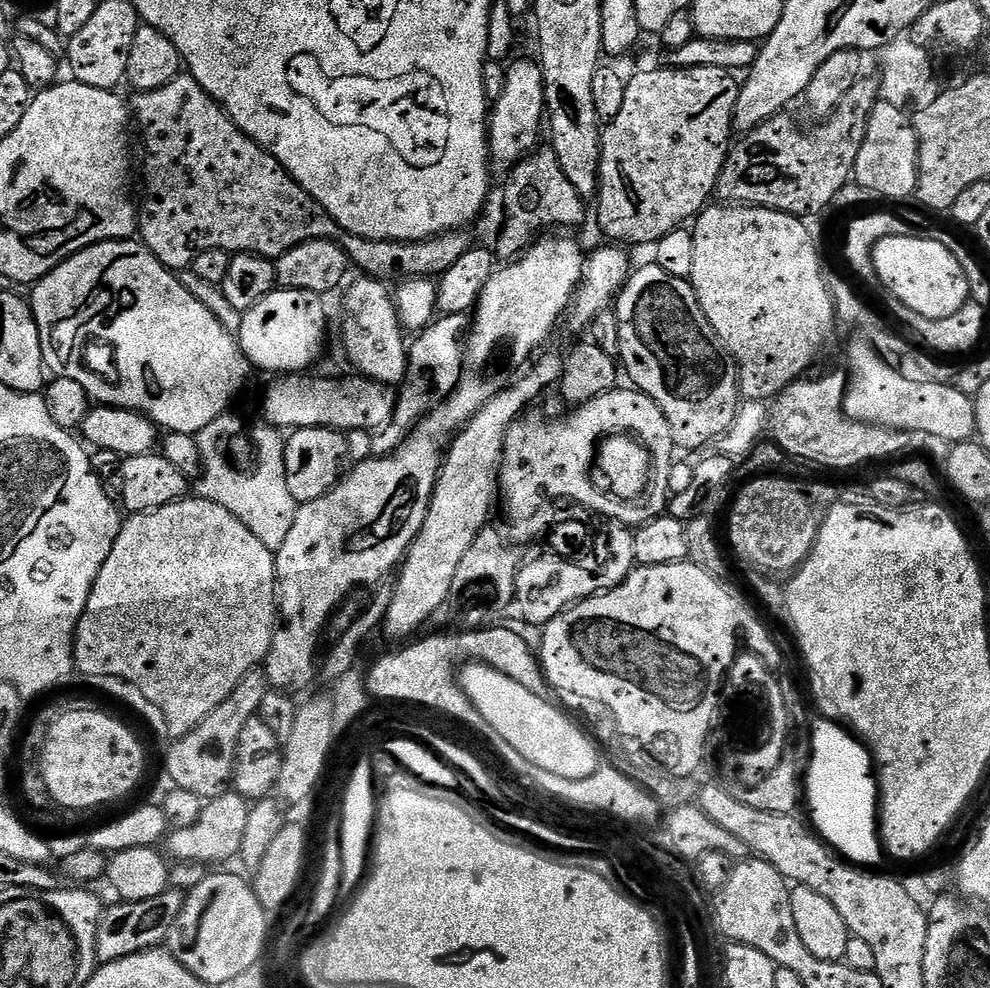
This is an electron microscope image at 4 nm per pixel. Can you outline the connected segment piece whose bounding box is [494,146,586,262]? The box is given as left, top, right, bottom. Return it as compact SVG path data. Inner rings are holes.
M537 147L535 152L507 173L506 180L508 185L502 193L504 225L494 244L501 261L511 262L520 257L536 243L541 234L555 229L552 228L555 224L560 227L557 229L572 230L568 228L583 222L585 197L580 196L574 186L570 186L570 178L562 174L562 166L558 166L558 158L551 147Z

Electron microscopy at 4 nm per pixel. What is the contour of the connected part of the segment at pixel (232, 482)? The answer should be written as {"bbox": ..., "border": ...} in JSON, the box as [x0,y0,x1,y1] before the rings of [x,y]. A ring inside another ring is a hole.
{"bbox":[194,414,297,553],"border":[[[225,414],[214,418],[210,426],[203,428],[195,437],[200,448],[203,467],[200,470],[194,488],[198,491],[199,499],[209,500],[218,506],[230,510],[262,546],[266,546],[272,553],[276,553],[286,542],[290,534],[290,526],[294,526],[297,502],[290,495],[290,489],[286,487],[286,458],[284,457],[285,433],[278,428],[259,426],[250,432],[251,444],[254,449],[254,463],[252,472],[238,470],[237,465],[223,451],[216,449],[216,436],[231,438],[241,435],[245,431],[244,424],[233,414]],[[240,471],[240,472],[236,472]]]}

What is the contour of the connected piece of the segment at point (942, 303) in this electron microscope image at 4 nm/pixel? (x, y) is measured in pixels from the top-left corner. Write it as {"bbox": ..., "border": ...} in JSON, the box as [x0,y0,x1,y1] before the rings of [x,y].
{"bbox":[872,234,970,318],"border":[[[922,234],[877,240],[872,248],[872,271],[875,279],[884,283],[885,290],[892,292],[888,294],[926,318],[950,318],[970,300],[966,274],[958,266],[958,258],[942,242],[927,240]]]}

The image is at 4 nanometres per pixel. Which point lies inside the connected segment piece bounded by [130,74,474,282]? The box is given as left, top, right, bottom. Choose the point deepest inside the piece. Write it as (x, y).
(207, 186)

